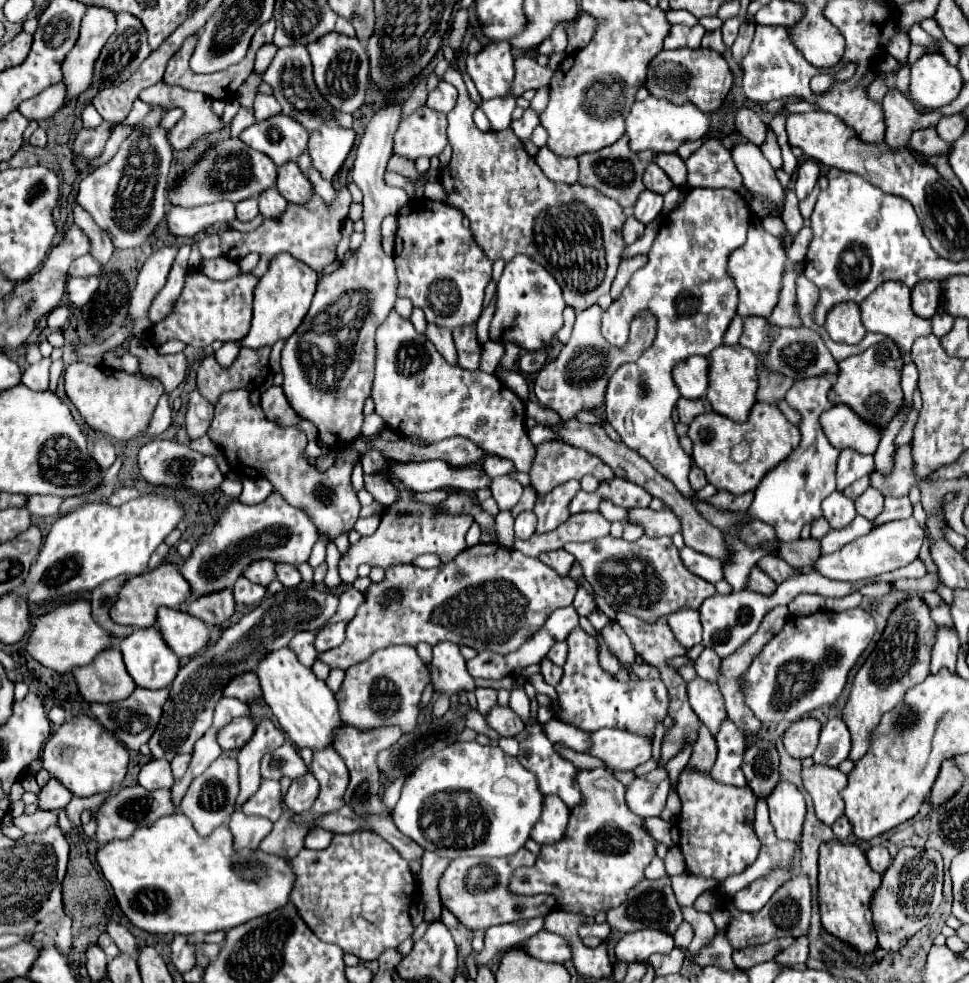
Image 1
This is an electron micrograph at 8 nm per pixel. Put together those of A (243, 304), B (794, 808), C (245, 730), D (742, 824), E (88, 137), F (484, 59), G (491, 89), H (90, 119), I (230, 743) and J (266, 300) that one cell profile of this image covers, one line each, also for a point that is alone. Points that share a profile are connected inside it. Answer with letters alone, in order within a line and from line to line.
A
B
C I
D
E
F G
H
J

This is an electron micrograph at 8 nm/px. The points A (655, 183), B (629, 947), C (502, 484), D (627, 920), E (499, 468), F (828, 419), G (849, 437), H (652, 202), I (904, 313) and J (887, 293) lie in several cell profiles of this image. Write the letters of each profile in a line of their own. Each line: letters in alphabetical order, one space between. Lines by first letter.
A
B
C
D
E
F G
H
I J

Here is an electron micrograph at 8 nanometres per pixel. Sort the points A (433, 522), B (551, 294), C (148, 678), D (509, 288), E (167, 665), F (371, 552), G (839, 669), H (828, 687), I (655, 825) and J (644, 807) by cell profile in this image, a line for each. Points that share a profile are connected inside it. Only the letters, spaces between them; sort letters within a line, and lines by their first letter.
A F
B D
C E
G H
I
J

